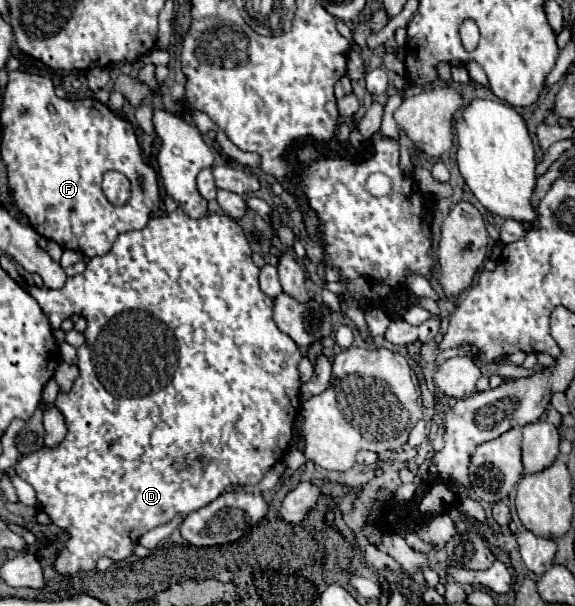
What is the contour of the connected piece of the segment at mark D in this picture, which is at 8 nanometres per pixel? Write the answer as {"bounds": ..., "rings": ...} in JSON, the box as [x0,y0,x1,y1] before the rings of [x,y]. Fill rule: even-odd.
{"bounds":[17,208,301,574],"rings":[[[181,208],[161,218],[153,218],[147,222],[145,228],[119,234],[113,242],[113,248],[105,256],[95,256],[87,262],[87,268],[81,274],[69,276],[65,286],[59,290],[27,286],[21,282],[23,288],[39,302],[41,310],[47,314],[53,330],[59,330],[61,322],[71,316],[83,316],[87,320],[85,334],[85,350],[77,350],[81,356],[79,360],[79,378],[75,380],[69,394],[59,394],[55,400],[57,410],[63,414],[67,424],[67,436],[57,448],[41,448],[17,462],[17,476],[29,482],[35,492],[37,500],[45,514],[51,516],[53,524],[67,530],[71,540],[59,554],[55,562],[55,570],[61,574],[77,574],[81,570],[95,568],[97,560],[109,556],[111,560],[123,560],[133,554],[133,546],[139,538],[155,526],[171,522],[177,514],[189,514],[193,510],[203,508],[219,494],[223,494],[231,484],[257,484],[263,476],[273,468],[273,464],[285,454],[287,444],[293,434],[293,420],[301,410],[299,402],[299,360],[301,352],[297,344],[283,332],[279,332],[277,324],[273,322],[273,300],[265,296],[259,288],[259,268],[251,260],[249,242],[241,230],[241,226],[225,216],[225,214],[209,214],[201,220],[189,218]]]}

